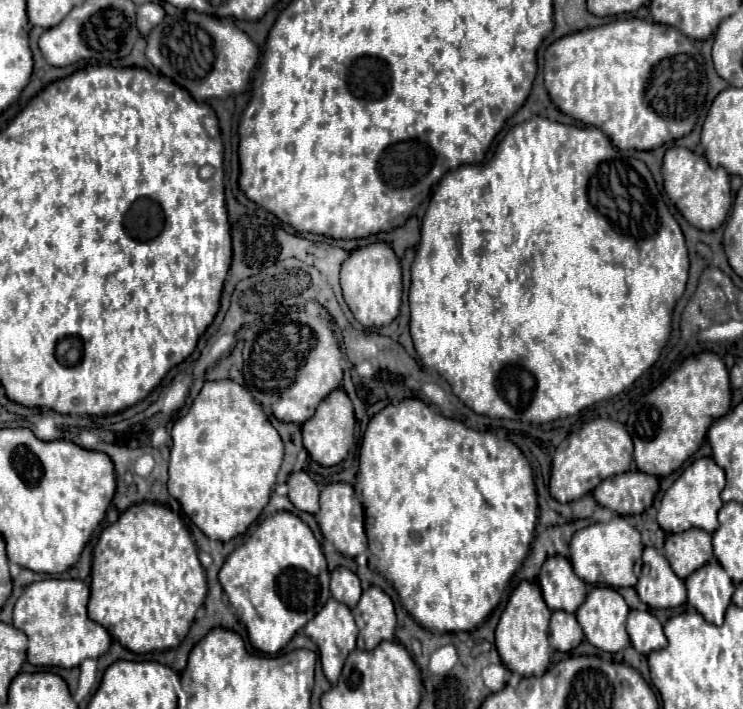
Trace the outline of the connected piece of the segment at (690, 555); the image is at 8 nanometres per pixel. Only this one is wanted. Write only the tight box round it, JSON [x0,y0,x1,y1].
[665,529,713,579]

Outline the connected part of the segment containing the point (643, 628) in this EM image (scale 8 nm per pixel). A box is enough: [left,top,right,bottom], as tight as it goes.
[627,611,667,655]

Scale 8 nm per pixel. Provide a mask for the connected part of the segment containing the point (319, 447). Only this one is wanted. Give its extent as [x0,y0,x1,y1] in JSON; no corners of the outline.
[301,389,355,467]

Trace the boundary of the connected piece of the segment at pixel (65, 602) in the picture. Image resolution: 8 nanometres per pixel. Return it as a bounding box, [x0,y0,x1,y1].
[13,579,111,667]

